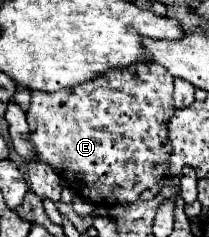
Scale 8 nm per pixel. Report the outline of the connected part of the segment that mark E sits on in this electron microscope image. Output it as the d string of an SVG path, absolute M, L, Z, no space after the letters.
M148 62L124 68L124 72L96 76L96 80L78 84L76 88L64 88L60 92L32 92L32 104L26 118L30 124L30 144L36 150L36 158L58 170L68 188L94 206L110 208L118 202L140 200L144 190L164 184L168 176L168 120L174 114L172 82L174 78L164 66Z

